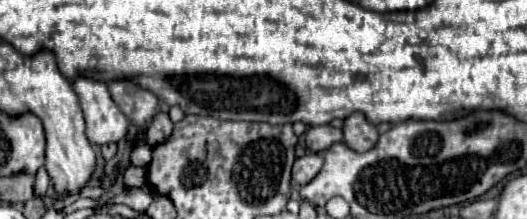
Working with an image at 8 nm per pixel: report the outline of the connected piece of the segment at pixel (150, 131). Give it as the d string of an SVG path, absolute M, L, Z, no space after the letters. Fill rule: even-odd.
M159 112L159 114L147 124L147 140L149 140L149 146L155 146L155 144L163 142L165 138L169 138L171 130L173 130L173 122L169 120L169 114Z

